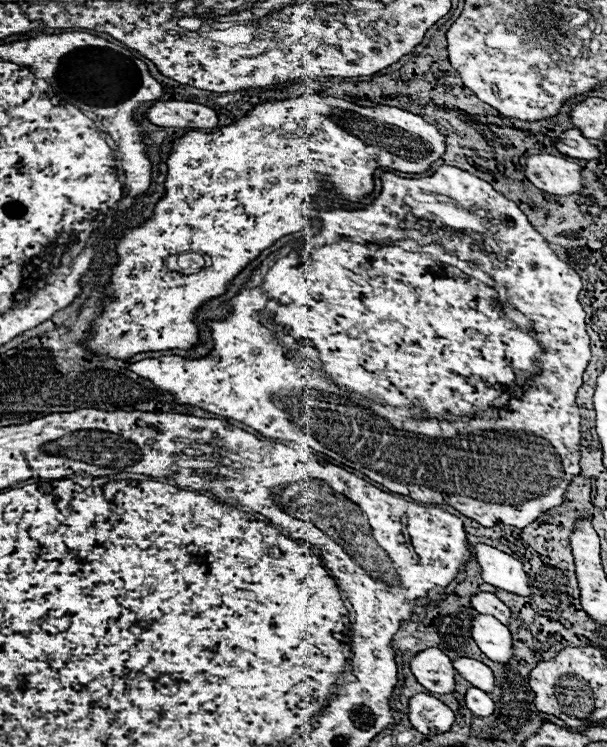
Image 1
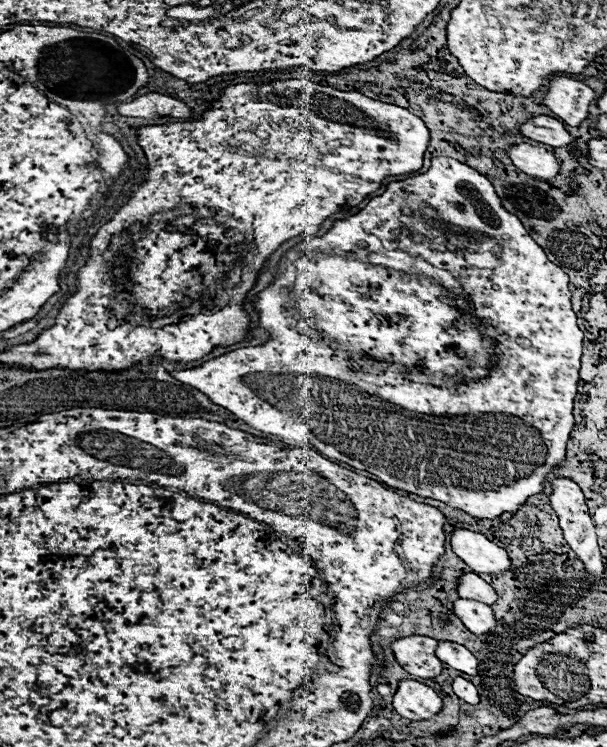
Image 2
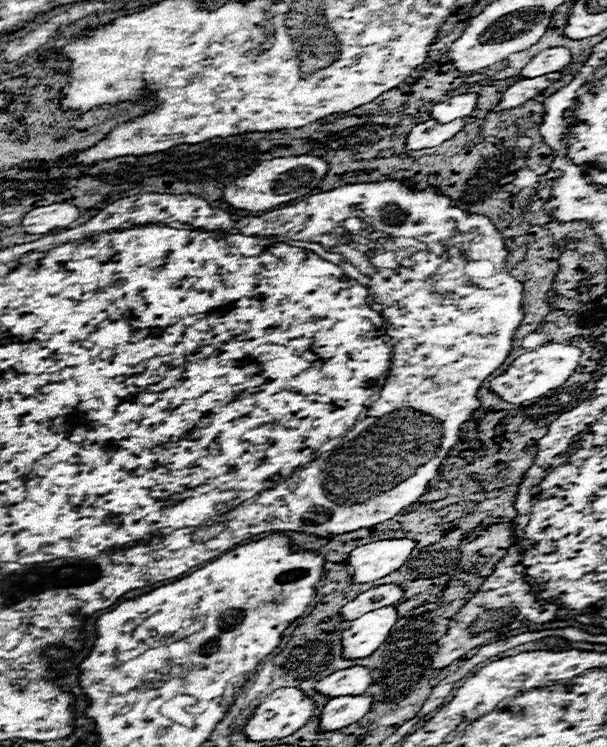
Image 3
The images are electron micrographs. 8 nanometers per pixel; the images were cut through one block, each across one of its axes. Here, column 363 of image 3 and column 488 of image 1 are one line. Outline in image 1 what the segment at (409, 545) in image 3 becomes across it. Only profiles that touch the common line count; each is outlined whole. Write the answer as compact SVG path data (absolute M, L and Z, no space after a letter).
M476 544L474 550L476 550L476 560L482 568L482 578L488 584L518 596L526 596L526 598L532 596L528 574L524 572L522 564L516 558L486 544Z

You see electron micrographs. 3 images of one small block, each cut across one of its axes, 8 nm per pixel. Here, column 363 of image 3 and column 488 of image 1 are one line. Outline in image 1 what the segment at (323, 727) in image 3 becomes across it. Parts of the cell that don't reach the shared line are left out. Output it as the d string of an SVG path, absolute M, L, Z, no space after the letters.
M470 688L466 694L466 706L476 714L476 716L492 716L494 714L494 702L492 698L478 690L478 688Z

